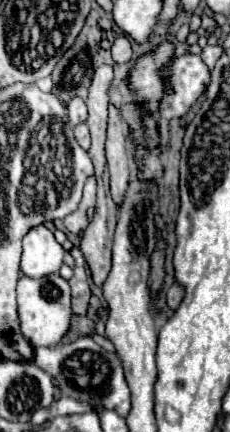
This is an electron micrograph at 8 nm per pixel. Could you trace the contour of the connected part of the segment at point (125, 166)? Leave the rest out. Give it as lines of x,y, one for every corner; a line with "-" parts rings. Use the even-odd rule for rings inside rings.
113,104
109,106
105,154
111,172
111,196
119,204
119,200
123,200
123,192
127,190
127,180
131,174
131,150
127,140
127,124
123,124
119,110

